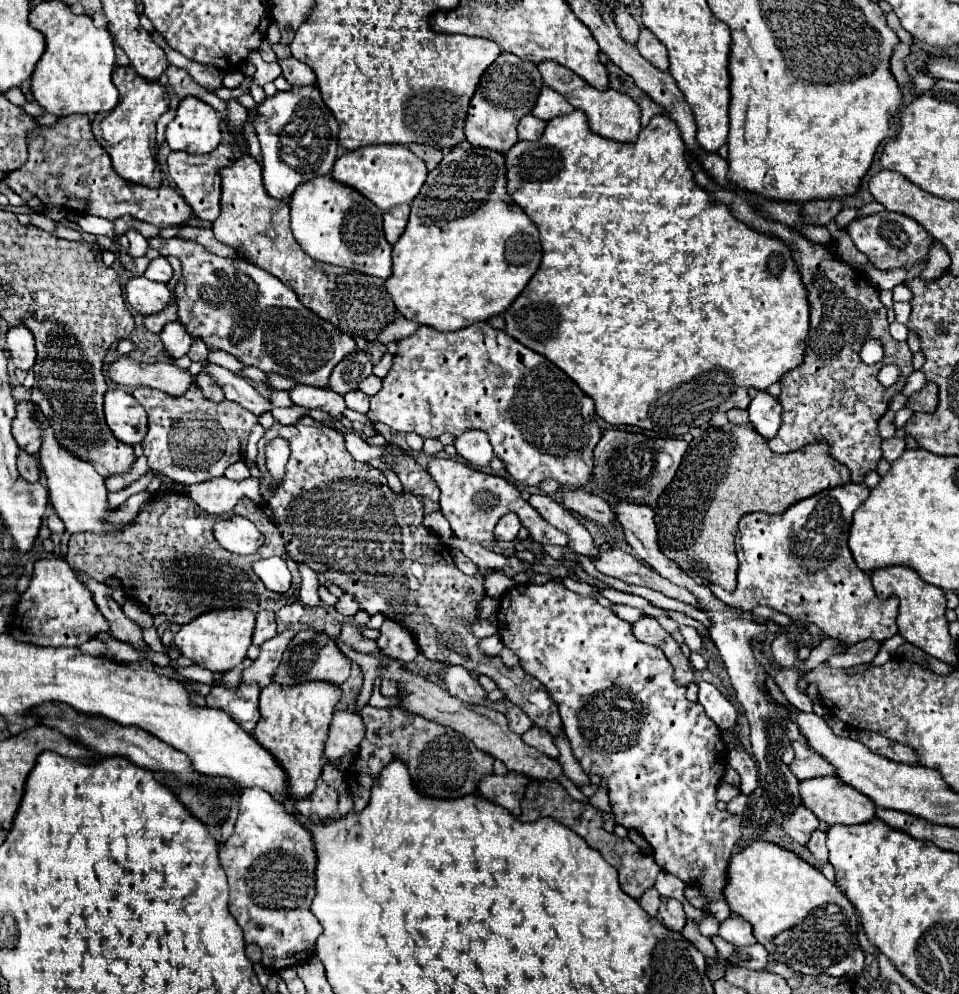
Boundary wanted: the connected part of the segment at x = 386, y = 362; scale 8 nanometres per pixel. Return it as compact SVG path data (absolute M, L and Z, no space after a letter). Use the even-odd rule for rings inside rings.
M384 353L384 355L382 355L382 359L374 365L374 375L376 375L376 377L380 377L380 379L384 379L384 377L386 377L386 373L388 373L388 369L390 369L390 365L392 365L392 355Z

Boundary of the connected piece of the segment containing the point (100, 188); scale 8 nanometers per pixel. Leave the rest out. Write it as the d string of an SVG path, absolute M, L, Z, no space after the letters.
M88 115L62 117L62 119L58 119L56 125L40 127L36 133L32 131L32 135L28 135L28 161L18 171L8 173L4 183L26 201L30 197L38 197L48 207L62 207L66 211L98 215L108 221L114 221L122 215L132 215L134 219L152 223L156 227L172 227L172 225L180 225L194 217L190 205L184 201L184 197L176 189L172 189L172 187L150 189L150 187L126 183L120 175L116 175L108 153L104 153L104 149L96 143L96 139L92 135L92 125L90 125Z

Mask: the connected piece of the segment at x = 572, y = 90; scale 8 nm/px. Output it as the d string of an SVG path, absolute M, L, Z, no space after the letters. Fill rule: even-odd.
M544 61L538 65L540 75L544 79L544 85L558 91L560 95L566 97L566 101L574 107L580 109L586 119L590 129L600 135L600 137L608 137L612 141L624 141L624 143L632 143L638 137L640 131L640 107L636 101L632 101L628 95L622 95L614 89L608 91L598 91L594 87L590 87L588 83L584 83L584 79L580 79L578 75L574 75L574 71L568 71L566 67L560 67L558 63L552 61Z

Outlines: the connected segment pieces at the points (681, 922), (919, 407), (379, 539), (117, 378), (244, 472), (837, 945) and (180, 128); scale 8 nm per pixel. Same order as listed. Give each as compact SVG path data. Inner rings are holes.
M660 897L660 909L656 919L672 931L682 931L682 927L686 925L686 913L682 909L682 903L670 897Z
M926 383L918 393L910 397L910 403L908 403L912 411L922 411L922 413L936 411L936 405L938 405L938 385L936 383Z
M310 417L300 419L292 427L274 423L274 427L260 439L258 451L258 469L262 471L260 493L264 495L264 505L274 511L274 523L286 539L286 551L292 561L304 561L312 571L324 573L328 581L336 583L344 593L352 595L358 601L360 611L366 611L368 615L382 613L386 619L400 621L400 625L404 625L404 629L414 635L418 651L426 659L444 665L462 665L468 671L490 677L504 693L504 697L520 707L536 727L548 729L552 735L562 733L558 707L546 693L544 685L538 683L538 679L526 675L520 665L506 667L500 655L482 655L478 639L472 635L472 625L476 623L476 607L484 599L484 577L480 573L464 575L454 565L450 549L424 527L424 505L420 497L412 493L394 495L386 483L386 475L380 469L354 461L344 445L342 433L320 425ZM274 437L282 437L290 443L290 459L284 479L278 487L274 487L264 457L264 447Z
M120 357L116 363L110 365L106 373L112 379L112 383L120 387L136 389L146 385L152 389L160 389L172 397L184 395L184 391L188 391L196 383L188 369L180 369L174 363L144 365L130 357Z
M238 461L238 463L234 463L226 469L226 477L234 479L234 481L244 481L244 479L250 477L250 469L246 467L244 461Z
M756 841L748 845L744 851L732 855L728 863L728 883L724 887L724 901L728 903L732 913L736 913L752 925L754 937L760 945L764 945L770 957L786 963L790 969L806 975L828 973L832 977L856 977L862 973L864 953L856 939L858 919L854 905L832 881L828 881L820 871L802 861L798 855L766 841Z
M196 97L180 101L176 117L166 127L166 143L172 151L210 153L220 145L220 139L220 117Z

